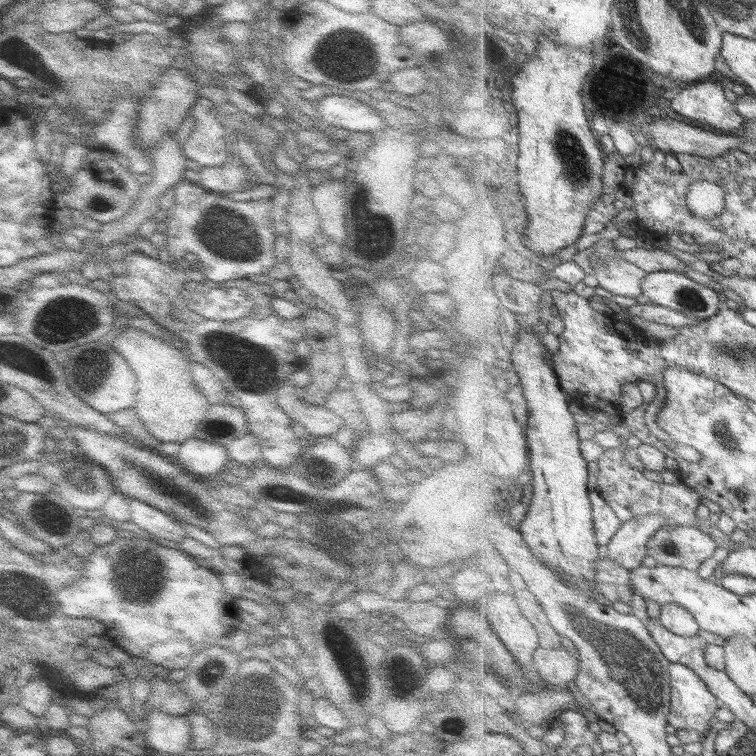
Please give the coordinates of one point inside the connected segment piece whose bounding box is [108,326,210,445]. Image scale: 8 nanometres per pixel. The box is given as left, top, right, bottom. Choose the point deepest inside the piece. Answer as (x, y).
(171, 406)

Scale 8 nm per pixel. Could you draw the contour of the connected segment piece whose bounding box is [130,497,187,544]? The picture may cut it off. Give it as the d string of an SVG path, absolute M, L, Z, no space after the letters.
M130 497L130 510L131 520L140 529L148 530L152 536L166 538L166 540L176 540L180 544L187 536L183 524L180 521L158 510L156 507Z

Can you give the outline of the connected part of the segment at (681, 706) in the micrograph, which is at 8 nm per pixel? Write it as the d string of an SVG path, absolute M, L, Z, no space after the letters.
M672 663L672 712L668 720L677 730L698 730L706 734L722 703L702 675L692 667Z

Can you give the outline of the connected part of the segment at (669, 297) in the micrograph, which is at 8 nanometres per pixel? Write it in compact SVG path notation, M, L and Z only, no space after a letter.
M683 272L649 273L643 285L644 294L653 304L678 310L696 319L712 318L724 307L719 292L691 280Z

